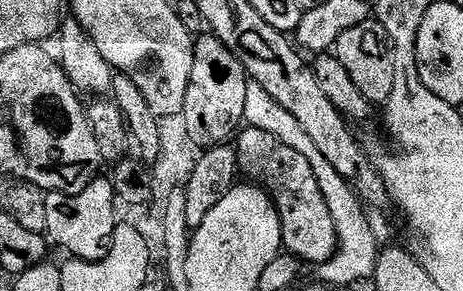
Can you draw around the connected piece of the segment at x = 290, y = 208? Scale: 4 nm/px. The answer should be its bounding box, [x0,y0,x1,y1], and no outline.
[235,125,337,263]

